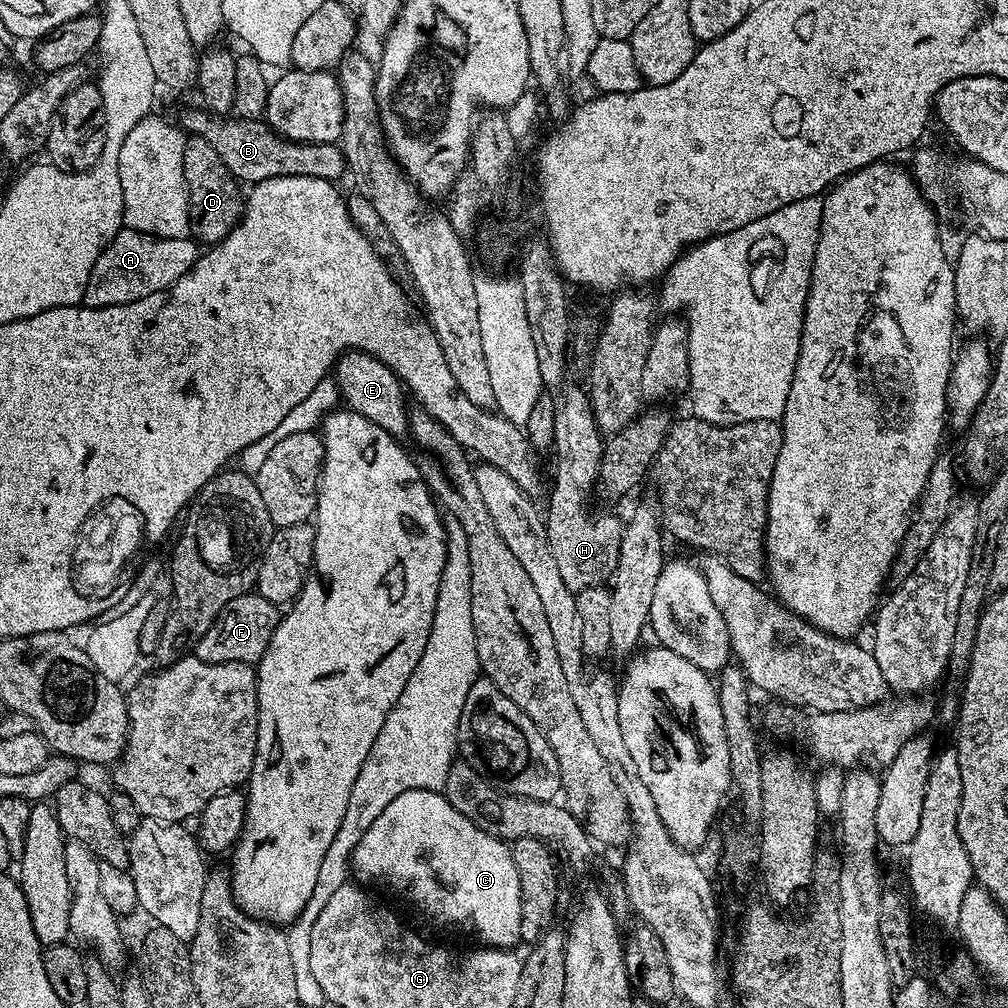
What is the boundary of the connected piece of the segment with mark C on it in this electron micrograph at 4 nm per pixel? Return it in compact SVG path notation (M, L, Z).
M419 788L418 790L406 790L406 794L398 794L398 798L394 798L394 802L390 802L390 806L386 806L386 810L382 810L382 814L378 814L378 818L374 818L374 822L370 822L370 830L366 830L366 834L362 834L362 842L358 842L358 846L352 852L350 872L361 885L381 884L382 887L397 892L406 903L413 904L430 923L437 924L440 928L465 928L466 931L473 932L480 939L477 941L481 945L490 948L511 949L512 943L520 940L522 890L518 886L518 866L514 866L511 847L505 841L474 826L474 822L470 822L470 818L466 818L466 814L454 810L454 806L450 806L443 791L431 792L425 788Z

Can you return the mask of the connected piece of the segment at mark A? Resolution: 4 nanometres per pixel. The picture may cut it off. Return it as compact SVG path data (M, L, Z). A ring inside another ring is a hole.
M122 230L105 246L98 262L94 262L90 282L86 282L83 303L90 308L105 308L134 302L138 298L146 298L146 294L166 290L192 269L197 255L195 239L158 238L145 232Z

